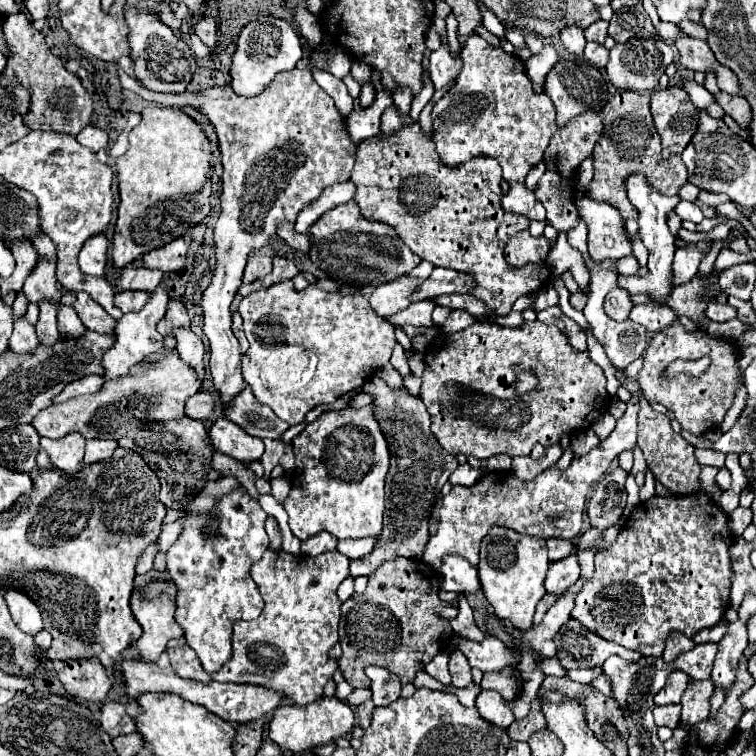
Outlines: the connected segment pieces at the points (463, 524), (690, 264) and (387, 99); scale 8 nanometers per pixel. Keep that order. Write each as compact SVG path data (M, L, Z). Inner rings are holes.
M631 398L627 404L627 410L621 420L617 420L615 430L609 438L601 440L597 448L593 448L589 454L581 458L573 458L567 470L559 470L557 466L547 468L533 480L519 480L511 470L507 472L489 472L483 474L477 484L465 488L465 486L453 486L447 496L443 496L441 508L439 508L439 530L435 536L429 538L423 562L431 568L441 566L441 558L445 554L457 554L463 556L471 566L477 566L479 562L479 544L487 536L489 528L503 526L511 528L515 532L535 536L535 538L565 538L573 540L579 536L581 530L581 518L583 518L583 506L587 498L587 490L591 484L601 480L611 462L623 452L631 450L637 442L637 398Z
M683 248L675 252L675 260L673 260L673 286L679 284L687 284L689 280L693 280L693 276L697 274L697 266L699 262L705 258L708 252L697 252L695 248Z
M371 70L371 82L373 82L373 88L375 88L373 104L369 108L361 108L361 106L353 108L353 112L347 118L349 134L351 134L353 142L357 142L357 144L379 132L379 118L381 118L383 110L393 104L391 94L387 94L385 88L381 88L381 74Z

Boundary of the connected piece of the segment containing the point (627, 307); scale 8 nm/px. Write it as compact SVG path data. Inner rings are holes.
M613 288L607 296L605 296L605 314L617 322L623 322L629 318L629 312L633 308L631 304L631 294L627 290L621 288Z

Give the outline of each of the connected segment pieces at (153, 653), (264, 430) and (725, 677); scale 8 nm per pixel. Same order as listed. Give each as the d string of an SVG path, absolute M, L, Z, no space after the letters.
M149 570L147 574L135 576L129 604L131 604L133 616L139 620L141 628L143 628L143 634L141 634L141 638L137 642L131 644L131 648L137 648L141 660L145 660L145 662L157 662L157 658L165 650L167 642L171 638L181 638L183 636L181 626L173 618L173 614L175 614L175 594L177 594L175 584L171 582L171 578L169 578L169 574L165 570L163 572Z
M245 388L225 410L225 418L239 424L247 434L255 438L279 438L289 424L273 416L273 410L259 404L249 388Z
M737 620L727 626L725 636L717 642L719 650L715 656L713 664L713 674L711 680L715 686L723 686L723 690L729 690L731 684L735 682L735 672L737 672L737 662L747 648L747 626Z

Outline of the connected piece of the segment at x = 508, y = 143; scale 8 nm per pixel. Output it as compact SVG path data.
M471 34L461 50L463 70L455 86L433 108L435 146L443 164L467 162L475 156L491 156L503 168L503 178L511 190L503 194L503 206L513 214L523 214L529 220L545 220L545 208L527 190L527 172L543 160L543 152L557 128L555 110L549 96L537 96L525 74L523 60L491 46L481 36Z

